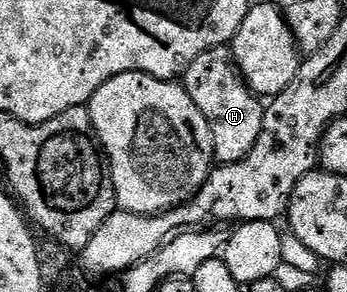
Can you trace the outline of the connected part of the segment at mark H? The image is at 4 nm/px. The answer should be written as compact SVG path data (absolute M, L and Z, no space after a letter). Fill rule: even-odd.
M219 45L210 51L202 51L202 55L198 55L198 59L194 59L194 63L190 63L190 67L182 74L182 84L190 99L194 99L198 111L202 111L202 115L206 115L210 123L210 131L214 135L216 161L222 165L229 165L250 155L254 143L258 143L258 135L262 135L265 102L253 93L244 78L240 76L231 48L228 45Z

